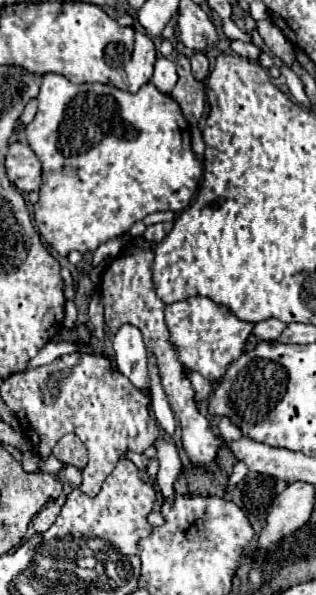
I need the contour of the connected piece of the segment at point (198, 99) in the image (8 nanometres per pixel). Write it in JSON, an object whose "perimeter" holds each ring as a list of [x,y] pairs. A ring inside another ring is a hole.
{"perimeter":[[[181,55],[177,59],[177,75],[179,75],[179,81],[177,81],[171,97],[179,103],[187,123],[195,125],[201,119],[203,111],[205,111],[205,89],[203,89],[203,83],[199,83],[193,77],[189,59],[185,55]]]}

